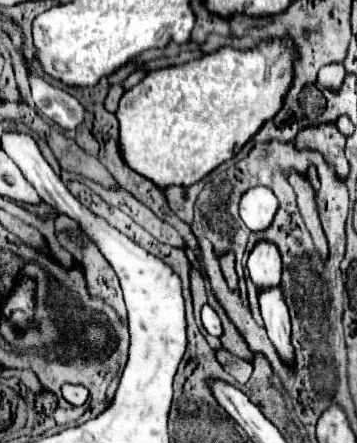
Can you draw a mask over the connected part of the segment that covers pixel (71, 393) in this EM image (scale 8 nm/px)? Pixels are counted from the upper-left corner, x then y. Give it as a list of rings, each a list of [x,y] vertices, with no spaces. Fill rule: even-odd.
[[[68,384],[68,386],[62,388],[62,396],[72,406],[82,406],[88,400],[88,390],[84,386],[72,386],[72,384]]]

